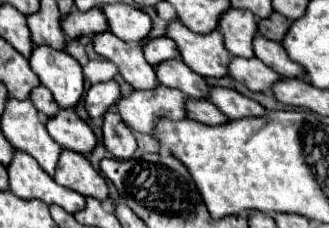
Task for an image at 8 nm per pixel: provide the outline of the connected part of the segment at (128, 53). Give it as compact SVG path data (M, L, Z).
M107 30L93 36L93 48L103 58L111 60L119 68L119 74L125 78L125 82L133 88L151 90L159 86L155 70L151 64L147 64L139 42L119 40L113 32Z

